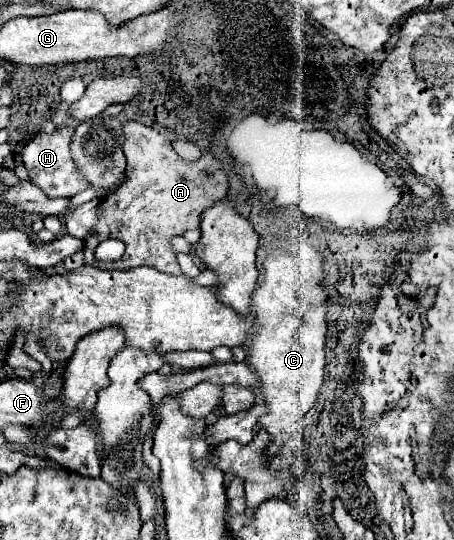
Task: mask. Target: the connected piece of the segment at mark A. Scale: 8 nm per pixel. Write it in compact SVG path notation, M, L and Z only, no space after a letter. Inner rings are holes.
M125 122L123 132L127 138L123 144L123 152L127 156L125 182L101 204L101 220L85 240L85 264L101 270L131 270L137 266L151 266L167 274L181 274L171 238L183 234L185 230L199 228L199 214L209 206L209 200L227 194L229 178L223 170L225 162L213 152L205 152L199 160L187 162L173 150L167 136L143 126L141 122ZM107 238L119 238L125 242L127 250L121 260L95 260L93 250Z

